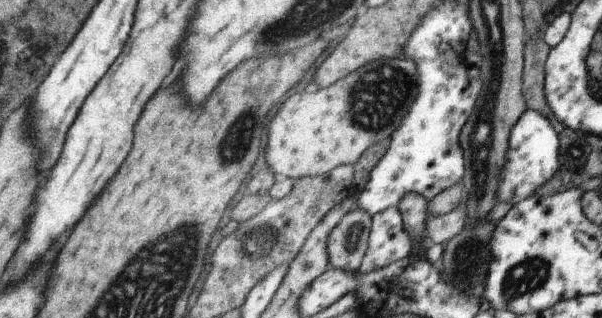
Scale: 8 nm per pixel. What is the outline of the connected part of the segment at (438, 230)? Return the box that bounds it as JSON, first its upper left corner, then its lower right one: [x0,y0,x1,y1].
[425,204,465,245]

